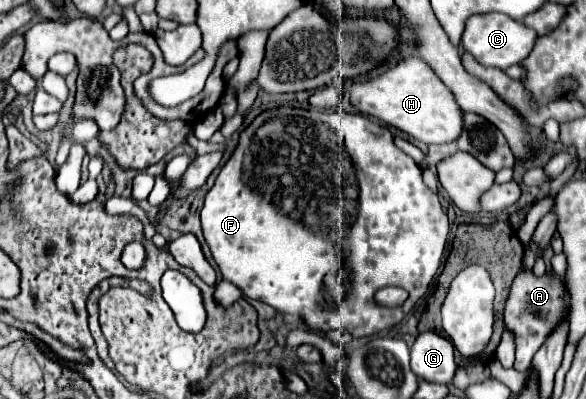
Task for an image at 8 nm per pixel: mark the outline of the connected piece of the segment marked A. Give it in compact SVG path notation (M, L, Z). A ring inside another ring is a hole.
M520 270L510 286L510 294L504 306L504 328L512 332L516 346L516 362L518 370L526 370L530 366L532 356L544 344L544 340L568 318L568 306L564 302L566 288L556 272L544 272L536 276L532 270Z

